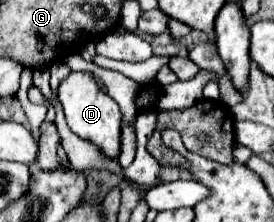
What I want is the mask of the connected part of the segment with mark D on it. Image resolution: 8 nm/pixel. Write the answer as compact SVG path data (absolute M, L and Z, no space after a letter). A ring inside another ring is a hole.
M70 72L58 86L58 100L64 106L68 126L80 138L88 138L110 158L120 154L120 122L122 112L118 104L108 96L106 88L96 82L92 72Z

